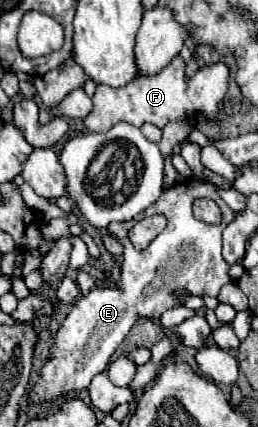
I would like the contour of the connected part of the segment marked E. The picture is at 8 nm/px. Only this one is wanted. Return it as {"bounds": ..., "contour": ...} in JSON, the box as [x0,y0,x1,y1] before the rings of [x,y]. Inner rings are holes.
{"bounds":[29,179,233,403],"contour":[[[187,179],[183,183],[177,183],[175,187],[165,189],[161,193],[161,197],[147,211],[143,211],[143,213],[145,215],[163,213],[165,219],[167,219],[167,227],[143,251],[135,251],[133,245],[127,239],[127,231],[131,229],[133,221],[131,223],[129,221],[125,221],[125,223],[113,223],[113,225],[107,227],[107,231],[111,235],[115,235],[119,239],[119,243],[123,245],[125,259],[121,261],[121,275],[115,279],[113,285],[93,287],[87,295],[81,295],[81,299],[75,301],[73,311],[67,315],[67,319],[63,321],[63,327],[59,329],[59,333],[55,337],[53,359],[49,359],[43,365],[41,379],[37,381],[37,385],[35,385],[35,389],[33,389],[31,397],[29,397],[33,403],[49,401],[53,397],[63,397],[65,393],[75,393],[75,391],[87,389],[89,383],[91,383],[91,379],[97,373],[105,371],[105,367],[109,363],[109,357],[115,353],[117,345],[125,339],[125,335],[135,325],[135,321],[145,319],[145,317],[147,319],[159,319],[165,311],[175,309],[175,307],[181,307],[183,305],[183,299],[187,299],[191,295],[211,295],[211,297],[217,297],[219,295],[219,289],[223,285],[227,285],[229,281],[233,281],[231,275],[229,275],[231,265],[225,263],[225,259],[221,255],[221,233],[225,229],[225,201],[217,195],[217,191],[213,189],[213,185],[209,185],[207,181],[201,181],[201,179]],[[197,197],[211,197],[211,199],[217,201],[217,205],[221,207],[221,213],[223,213],[223,221],[219,225],[209,225],[209,223],[197,221],[191,215],[191,203]],[[179,289],[185,289],[187,293],[185,295],[175,295],[175,291],[179,291]]]}

